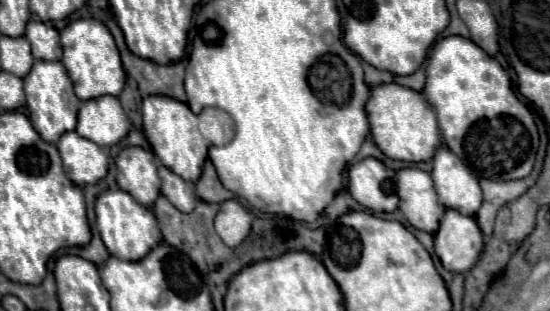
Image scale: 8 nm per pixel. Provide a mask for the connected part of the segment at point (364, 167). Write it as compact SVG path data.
M374 157L356 161L348 169L350 195L374 213L390 213L398 207L398 195L394 191L394 175Z

